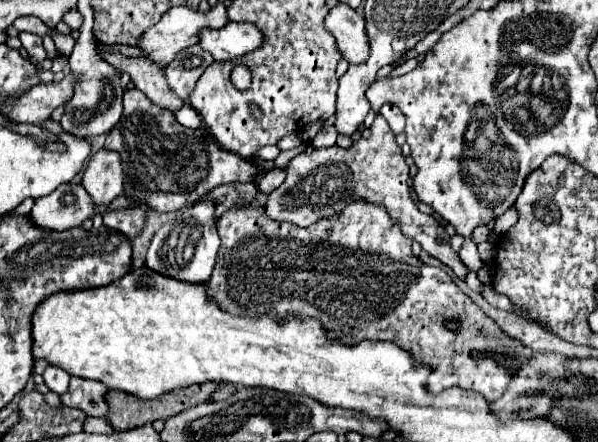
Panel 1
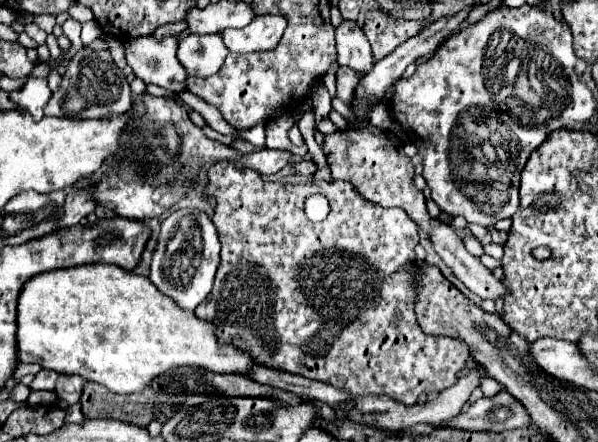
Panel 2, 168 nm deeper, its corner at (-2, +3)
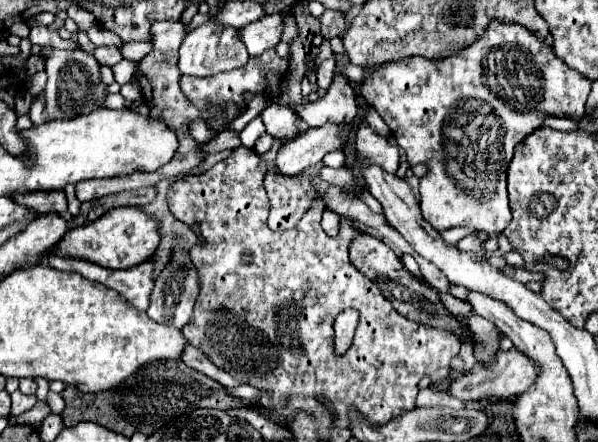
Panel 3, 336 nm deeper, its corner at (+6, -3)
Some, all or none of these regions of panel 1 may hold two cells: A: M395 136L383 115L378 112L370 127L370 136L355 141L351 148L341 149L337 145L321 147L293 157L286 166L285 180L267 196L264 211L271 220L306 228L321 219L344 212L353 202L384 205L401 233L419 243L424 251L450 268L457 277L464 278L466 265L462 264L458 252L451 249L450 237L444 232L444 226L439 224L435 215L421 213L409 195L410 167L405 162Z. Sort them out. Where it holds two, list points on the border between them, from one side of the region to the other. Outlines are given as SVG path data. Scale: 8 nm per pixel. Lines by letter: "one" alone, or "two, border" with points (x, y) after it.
A: one

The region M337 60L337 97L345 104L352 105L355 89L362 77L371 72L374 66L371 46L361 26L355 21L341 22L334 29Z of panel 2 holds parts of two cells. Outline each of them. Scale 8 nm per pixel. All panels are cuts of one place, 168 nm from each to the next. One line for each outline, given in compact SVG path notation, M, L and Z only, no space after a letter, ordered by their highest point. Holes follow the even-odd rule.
M355 21L341 22L340 26L334 29L334 38L337 64L350 67L359 77L364 77L371 72L374 66L373 55L361 26Z
M339 65L336 72L336 96L345 104L352 105L355 89L357 89L357 85L359 85L361 79L362 77L359 77L350 67Z

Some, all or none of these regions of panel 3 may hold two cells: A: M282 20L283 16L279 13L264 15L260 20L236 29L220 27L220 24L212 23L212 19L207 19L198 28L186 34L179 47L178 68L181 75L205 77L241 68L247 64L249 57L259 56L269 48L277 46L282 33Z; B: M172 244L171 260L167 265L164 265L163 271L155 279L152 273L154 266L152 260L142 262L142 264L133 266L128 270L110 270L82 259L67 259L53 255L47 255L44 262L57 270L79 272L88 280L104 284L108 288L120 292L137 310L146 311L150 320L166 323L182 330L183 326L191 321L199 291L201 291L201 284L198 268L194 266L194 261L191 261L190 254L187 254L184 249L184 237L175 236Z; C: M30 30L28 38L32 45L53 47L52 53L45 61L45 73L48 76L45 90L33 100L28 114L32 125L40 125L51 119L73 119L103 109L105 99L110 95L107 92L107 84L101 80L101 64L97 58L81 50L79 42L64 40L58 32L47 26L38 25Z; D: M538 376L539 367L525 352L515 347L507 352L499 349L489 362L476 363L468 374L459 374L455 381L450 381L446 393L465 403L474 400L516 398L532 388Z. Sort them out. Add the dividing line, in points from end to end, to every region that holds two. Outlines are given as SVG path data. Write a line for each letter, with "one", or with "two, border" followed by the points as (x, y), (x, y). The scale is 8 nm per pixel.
A: two, border (237, 29), (237, 38), (250, 56)
B: two, border (154, 279), (149, 295), (146, 311)
C: two, border (53, 49), (67, 49), (80, 49)
D: one

